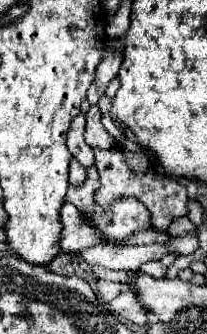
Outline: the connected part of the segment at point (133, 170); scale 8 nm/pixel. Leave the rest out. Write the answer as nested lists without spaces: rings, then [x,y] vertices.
[[[123,147],[93,149],[93,151],[95,151],[95,159],[97,159],[99,181],[101,181],[101,187],[95,193],[95,203],[103,211],[107,211],[115,199],[135,197],[135,199],[139,199],[147,207],[147,211],[151,215],[151,225],[159,233],[167,233],[167,227],[175,219],[187,215],[189,197],[187,197],[185,185],[181,185],[179,181],[173,181],[173,179],[167,179],[167,177],[159,175],[155,171],[155,167],[151,165],[149,157],[145,157],[141,163],[127,163],[127,159],[123,155],[123,151],[127,151],[127,149],[123,149]]]

